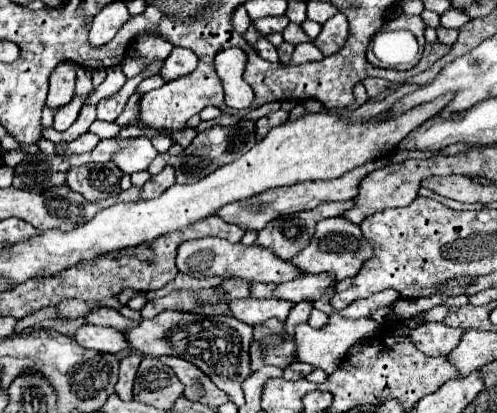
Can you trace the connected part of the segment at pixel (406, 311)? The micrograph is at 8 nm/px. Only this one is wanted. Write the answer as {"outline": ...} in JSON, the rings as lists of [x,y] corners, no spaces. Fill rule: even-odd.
{"outline":[[[434,295],[434,297],[418,297],[418,299],[398,299],[394,303],[394,313],[400,319],[412,319],[418,313],[424,313],[428,309],[432,309],[434,305],[467,305],[469,303],[466,295],[456,295],[456,297],[448,297],[448,295]]]}

